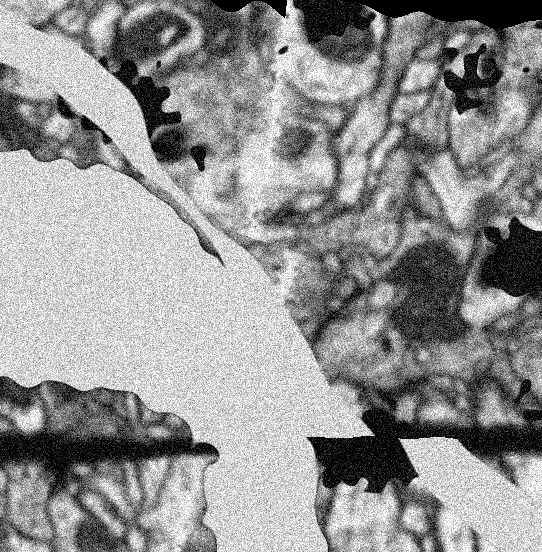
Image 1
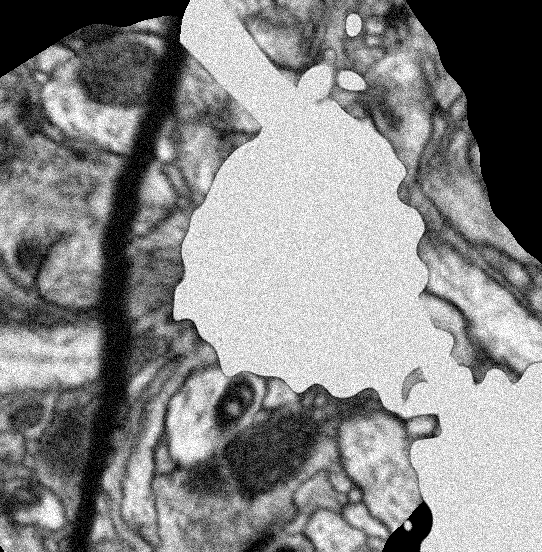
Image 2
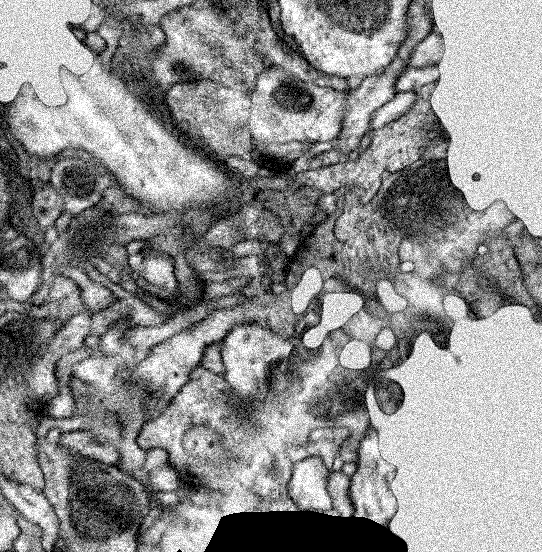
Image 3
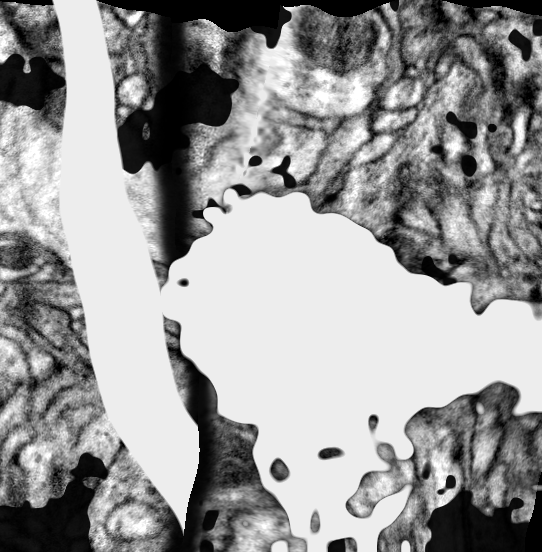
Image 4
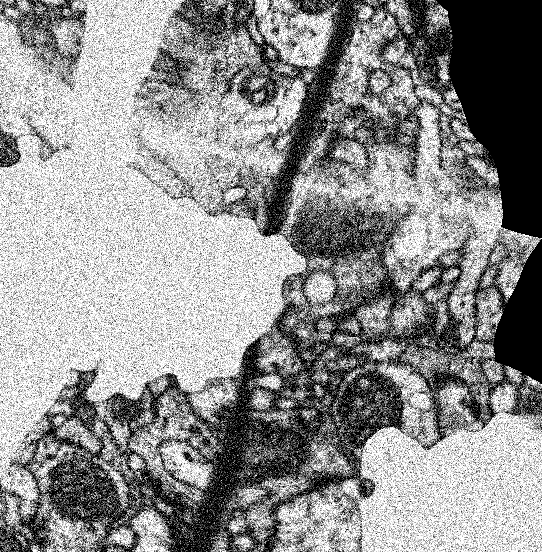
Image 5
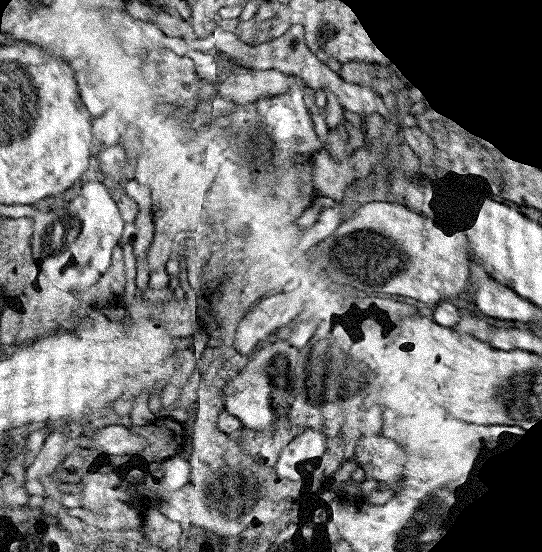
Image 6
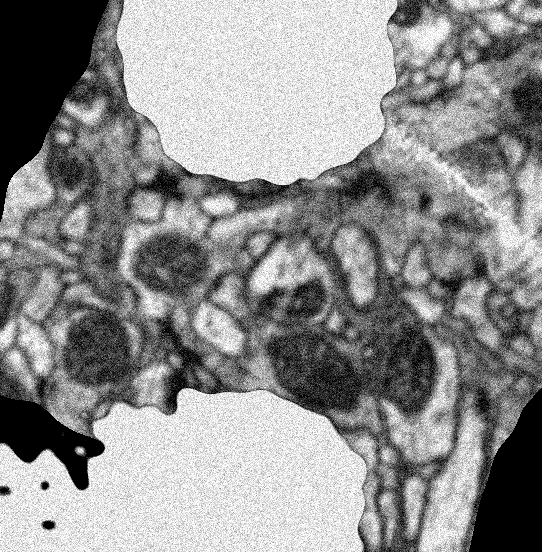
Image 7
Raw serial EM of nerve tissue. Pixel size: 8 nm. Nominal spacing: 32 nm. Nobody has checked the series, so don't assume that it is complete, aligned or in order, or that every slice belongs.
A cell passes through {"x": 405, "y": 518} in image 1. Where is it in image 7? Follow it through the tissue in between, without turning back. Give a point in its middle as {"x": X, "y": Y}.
{"x": 389, "y": 455}

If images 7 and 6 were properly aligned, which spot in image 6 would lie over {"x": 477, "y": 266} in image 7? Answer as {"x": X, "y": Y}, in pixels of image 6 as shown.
{"x": 302, "y": 164}

